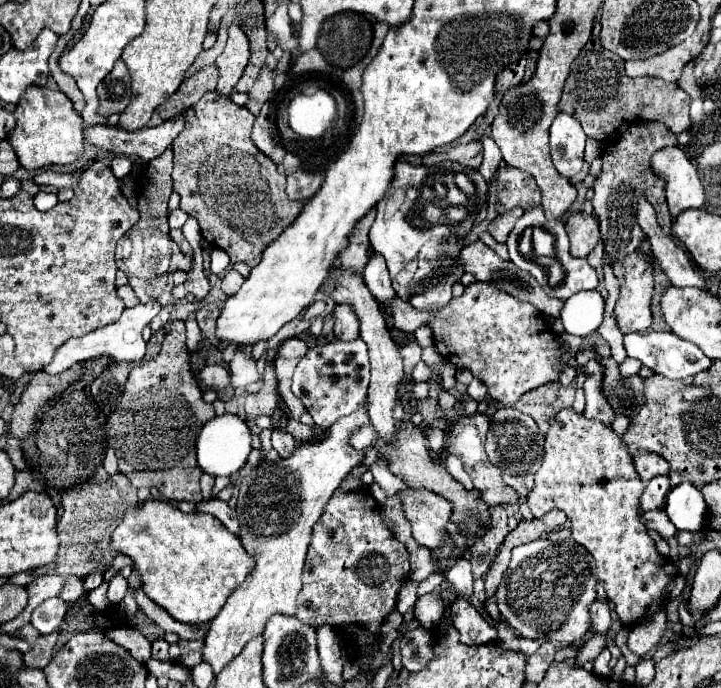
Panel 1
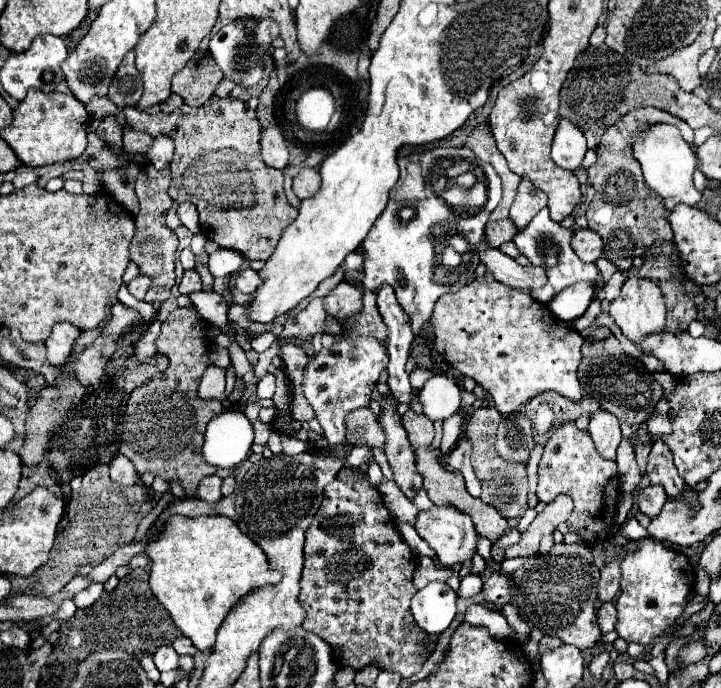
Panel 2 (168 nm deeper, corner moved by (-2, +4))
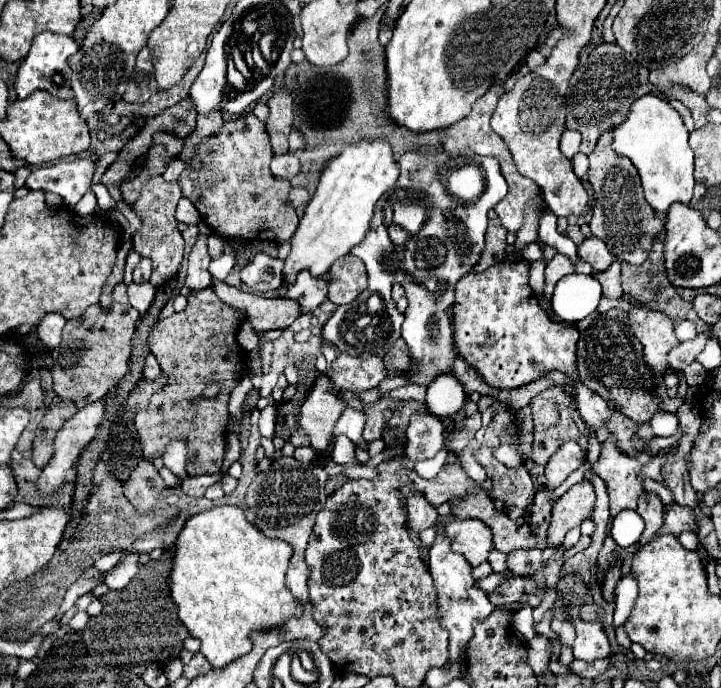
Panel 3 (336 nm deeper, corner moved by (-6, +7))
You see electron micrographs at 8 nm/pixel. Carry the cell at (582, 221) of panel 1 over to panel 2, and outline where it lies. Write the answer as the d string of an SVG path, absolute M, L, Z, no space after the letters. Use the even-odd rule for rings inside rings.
M590 228L576 230L572 236L572 250L578 254L582 262L594 264L602 256L602 240Z

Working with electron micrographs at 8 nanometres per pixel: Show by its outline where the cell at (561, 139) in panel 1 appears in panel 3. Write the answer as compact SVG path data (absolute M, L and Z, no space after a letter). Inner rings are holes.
M566 129L562 133L562 139L560 139L560 151L562 151L562 155L568 157L568 159L572 159L580 151L580 141L582 141L580 133L576 133L572 129Z

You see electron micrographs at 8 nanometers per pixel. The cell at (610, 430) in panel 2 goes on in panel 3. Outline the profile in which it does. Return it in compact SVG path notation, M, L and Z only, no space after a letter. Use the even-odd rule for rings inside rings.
M614 433L602 443L602 453L594 465L594 473L606 483L610 493L610 515L616 517L624 509L636 509L638 497L644 491L640 479L644 463L626 455L618 445Z

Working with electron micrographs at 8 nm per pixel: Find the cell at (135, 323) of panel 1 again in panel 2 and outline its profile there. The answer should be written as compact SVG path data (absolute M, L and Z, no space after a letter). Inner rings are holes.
M60 322L52 326L50 336L46 338L46 348L48 348L48 360L50 364L64 364L68 352L72 350L80 330L68 322Z

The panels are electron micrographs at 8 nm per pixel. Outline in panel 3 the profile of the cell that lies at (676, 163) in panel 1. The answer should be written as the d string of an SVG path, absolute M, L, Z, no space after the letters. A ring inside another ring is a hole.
M658 95L640 97L628 119L614 127L614 151L626 155L638 169L646 201L654 211L668 211L676 201L690 203L694 191L694 151L688 145L688 129L682 117Z

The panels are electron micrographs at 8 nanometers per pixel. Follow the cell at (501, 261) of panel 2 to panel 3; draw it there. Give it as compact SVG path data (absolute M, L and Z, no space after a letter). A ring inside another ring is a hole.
M560 253L554 255L554 259L546 265L546 275L544 275L544 279L546 279L544 297L546 297L546 299L552 297L552 291L554 291L556 281L560 281L560 279L562 279L564 275L568 275L568 273L574 273L570 259L564 257L564 255L560 255Z

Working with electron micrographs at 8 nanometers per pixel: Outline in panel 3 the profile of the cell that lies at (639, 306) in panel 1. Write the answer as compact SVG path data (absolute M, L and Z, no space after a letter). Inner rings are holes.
M634 305L628 311L628 327L644 347L644 361L656 373L666 373L666 353L678 345L672 319L648 305Z

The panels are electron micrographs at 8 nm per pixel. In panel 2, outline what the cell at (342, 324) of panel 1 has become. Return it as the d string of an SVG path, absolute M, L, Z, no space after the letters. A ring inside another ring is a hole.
M342 280L332 292L324 296L324 310L336 320L360 312L360 304L362 304L362 288L346 280Z

